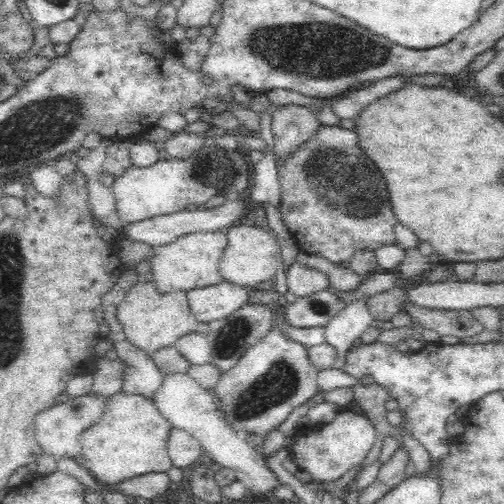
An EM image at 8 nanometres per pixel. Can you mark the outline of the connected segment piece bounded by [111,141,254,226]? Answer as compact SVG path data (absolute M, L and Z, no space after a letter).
M206 142L202 148L190 158L171 158L156 160L156 164L146 167L131 166L124 174L115 178L111 192L116 199L116 212L124 226L147 218L180 212L189 204L204 205L215 195L223 195L226 199L242 197L248 191L248 185L253 174L254 164L242 147L235 150L224 150L217 143Z

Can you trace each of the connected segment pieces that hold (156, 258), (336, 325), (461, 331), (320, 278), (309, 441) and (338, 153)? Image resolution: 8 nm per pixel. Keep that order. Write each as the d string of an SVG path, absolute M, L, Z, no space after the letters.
M190 232L170 244L155 247L151 258L151 273L156 290L168 294L180 290L209 287L222 281L219 262L227 247L227 234L216 232Z
M360 298L350 302L324 326L325 344L338 351L338 358L332 365L334 369L344 366L347 350L371 327L373 318L367 307L367 300L368 298Z
M409 302L402 304L400 310L410 314L412 322L420 323L423 328L436 330L441 337L473 338L483 329L483 326L472 316L469 310L422 308Z
M298 261L292 262L285 275L287 291L297 297L310 296L310 294L326 290L330 286L326 274L318 269L304 266Z
M340 412L333 421L324 423L320 430L296 437L288 449L295 466L306 470L315 481L333 482L344 476L348 470L359 466L376 442L376 429L366 416Z
M322 125L308 141L291 152L287 159L282 161L280 157L275 157L280 195L282 195L279 212L295 244L300 251L318 254L334 264L349 261L352 254L360 248L376 250L379 246L396 243L394 227L398 222L390 208L390 194L376 166L372 164L366 166L366 162L362 166L362 160L368 158L359 147L359 140L354 130L346 130L340 125Z

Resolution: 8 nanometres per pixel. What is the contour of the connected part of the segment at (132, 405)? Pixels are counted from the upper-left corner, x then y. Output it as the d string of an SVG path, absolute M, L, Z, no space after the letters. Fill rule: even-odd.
M121 390L108 397L104 414L96 424L80 434L78 446L82 452L77 458L94 478L114 487L122 480L149 472L168 472L172 459L168 456L167 442L173 426L157 409L153 399L128 394Z

